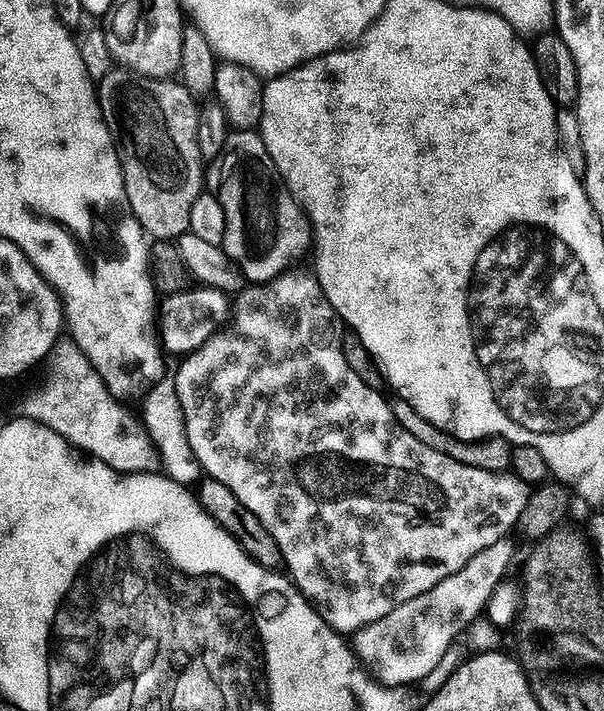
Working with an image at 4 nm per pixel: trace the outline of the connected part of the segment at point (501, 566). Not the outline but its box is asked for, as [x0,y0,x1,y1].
[350,539,513,687]

